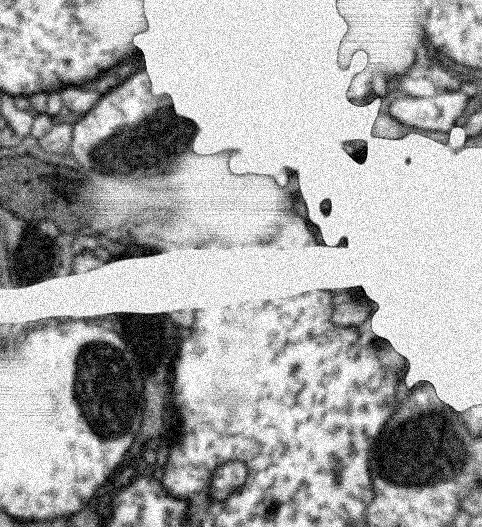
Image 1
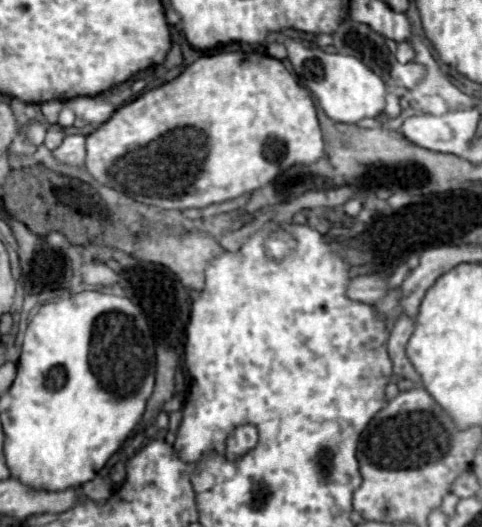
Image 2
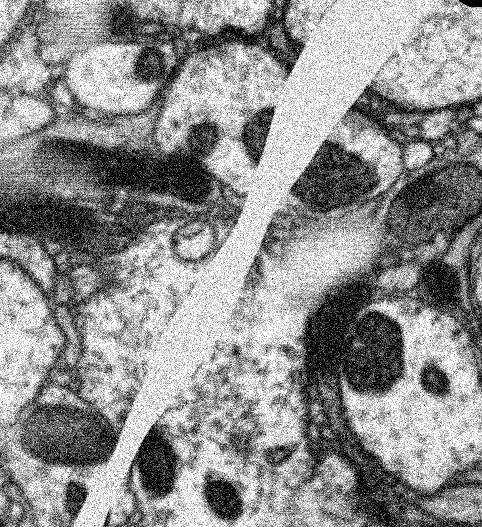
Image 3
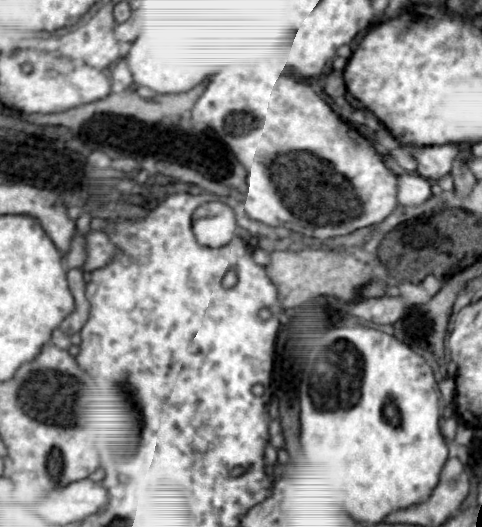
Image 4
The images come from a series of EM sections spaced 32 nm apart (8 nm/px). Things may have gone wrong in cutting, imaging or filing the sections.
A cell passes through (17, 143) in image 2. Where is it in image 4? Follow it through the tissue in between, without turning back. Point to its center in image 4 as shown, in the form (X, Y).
(463, 178)

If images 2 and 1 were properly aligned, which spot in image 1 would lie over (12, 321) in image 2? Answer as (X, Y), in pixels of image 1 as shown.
(0, 347)

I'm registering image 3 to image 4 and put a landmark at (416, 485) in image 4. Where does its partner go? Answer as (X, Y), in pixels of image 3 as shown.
(470, 444)

